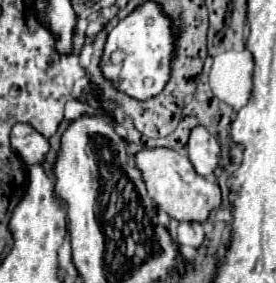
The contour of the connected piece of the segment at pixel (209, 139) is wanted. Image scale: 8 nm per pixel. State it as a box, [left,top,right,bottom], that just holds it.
[187,125,221,175]

